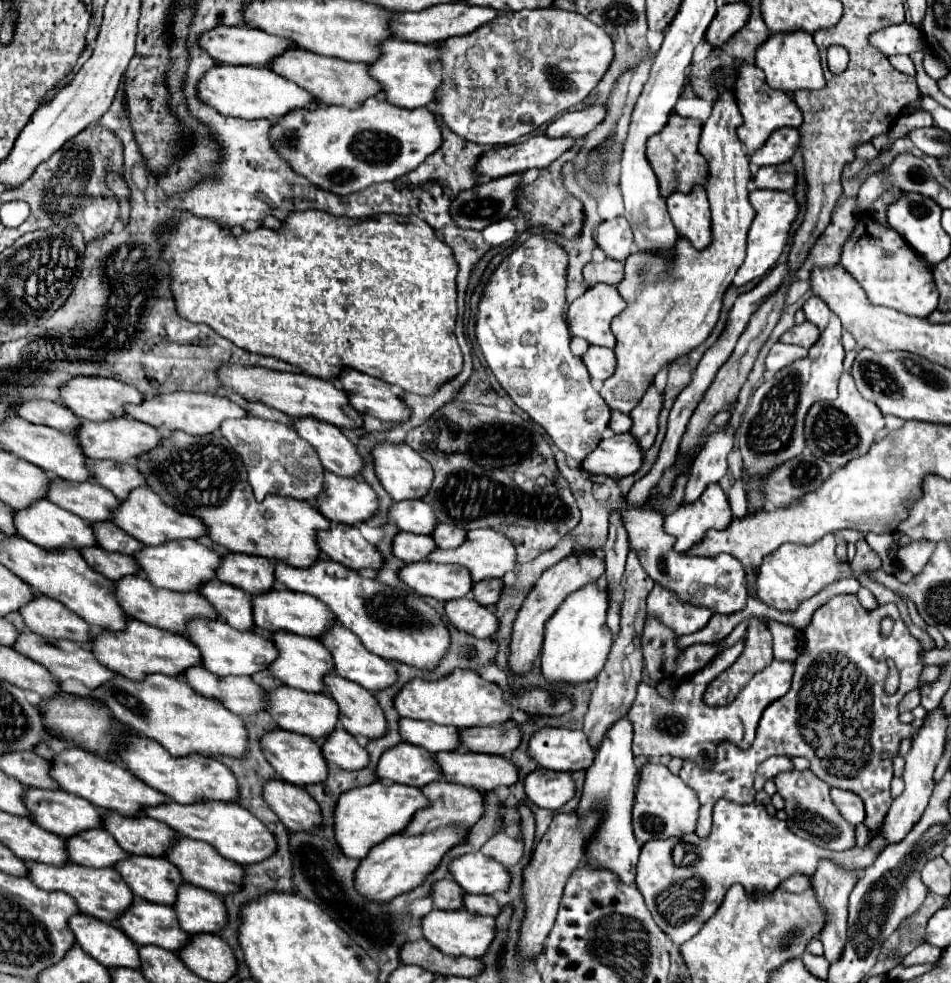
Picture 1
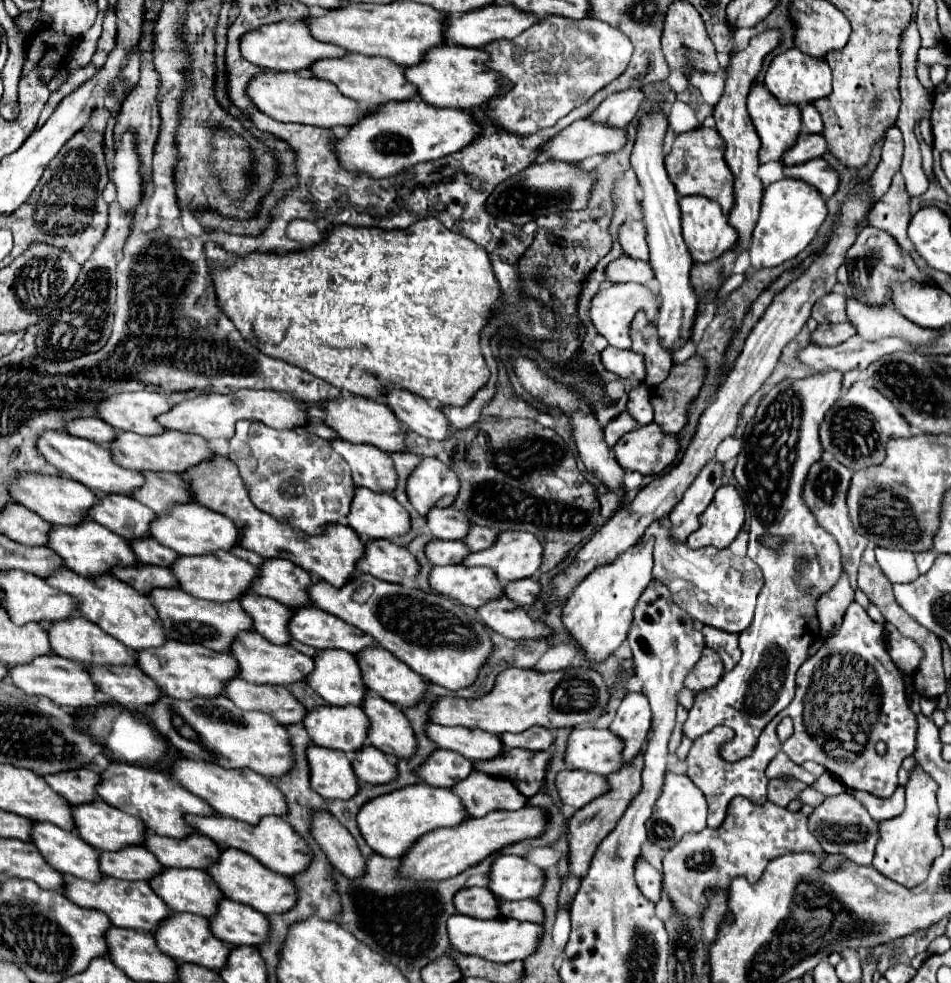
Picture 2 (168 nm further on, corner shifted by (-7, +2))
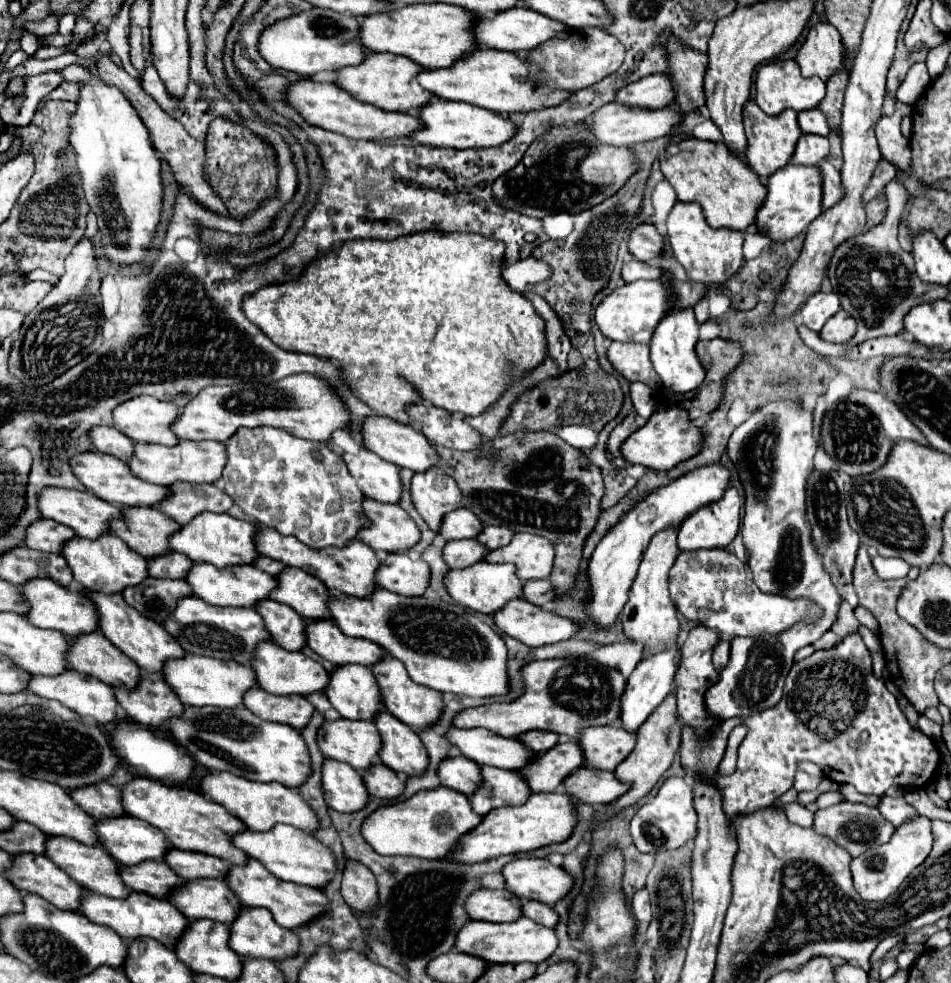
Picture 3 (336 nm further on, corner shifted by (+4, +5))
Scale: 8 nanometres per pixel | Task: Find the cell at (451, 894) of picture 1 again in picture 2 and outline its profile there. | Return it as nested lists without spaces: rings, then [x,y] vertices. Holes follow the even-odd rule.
[[[463,887],[461,891],[457,891],[453,903],[457,913],[461,915],[469,915],[477,919],[499,917],[499,911],[497,911],[499,899],[493,897],[493,893],[485,887]]]

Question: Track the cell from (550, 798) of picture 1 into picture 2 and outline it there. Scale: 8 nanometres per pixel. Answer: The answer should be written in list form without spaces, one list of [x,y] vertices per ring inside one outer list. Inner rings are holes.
[[[569,769],[557,773],[555,787],[561,803],[571,805],[573,809],[583,807],[585,803],[593,801],[595,795],[601,795],[609,789],[605,777],[593,775],[589,771],[569,771]]]

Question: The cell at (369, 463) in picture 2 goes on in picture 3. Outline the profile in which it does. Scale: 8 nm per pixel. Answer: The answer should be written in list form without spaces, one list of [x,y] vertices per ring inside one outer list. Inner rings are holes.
[[[362,448],[358,454],[342,456],[350,474],[366,492],[368,498],[382,504],[398,504],[402,498],[402,480],[398,474],[398,466],[386,462],[378,454]]]

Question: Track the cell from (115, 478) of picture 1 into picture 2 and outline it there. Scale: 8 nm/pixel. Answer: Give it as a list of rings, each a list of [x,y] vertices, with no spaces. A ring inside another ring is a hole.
[[[141,471],[145,483],[129,497],[137,499],[139,503],[147,505],[155,513],[167,511],[173,503],[187,503],[191,501],[191,495],[187,491],[187,483],[177,473],[159,473],[159,471]]]

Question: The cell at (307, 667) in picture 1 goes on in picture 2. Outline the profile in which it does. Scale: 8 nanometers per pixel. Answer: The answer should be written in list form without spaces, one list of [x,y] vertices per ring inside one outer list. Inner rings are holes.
[[[321,649],[313,657],[315,669],[305,683],[329,705],[361,705],[367,691],[359,665],[349,651]]]

